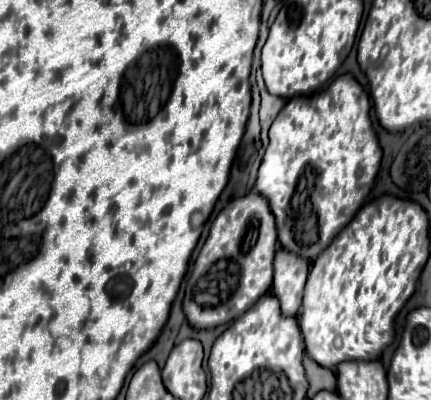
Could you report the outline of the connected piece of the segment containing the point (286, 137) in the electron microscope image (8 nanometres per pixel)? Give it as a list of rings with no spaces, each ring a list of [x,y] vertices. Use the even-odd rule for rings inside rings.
[[[345,75],[335,81],[335,89],[327,89],[313,97],[295,97],[283,107],[269,129],[269,147],[263,155],[255,183],[255,189],[269,201],[269,207],[275,215],[279,245],[299,257],[309,259],[311,263],[323,249],[327,249],[327,245],[339,235],[339,231],[349,225],[351,217],[355,217],[355,213],[365,205],[381,167],[383,151],[371,127],[369,97],[365,97],[365,91],[355,79],[353,91],[345,95],[341,87],[345,85],[343,81],[349,79],[351,77]],[[307,201],[311,201],[313,209],[303,209],[303,203]]]

